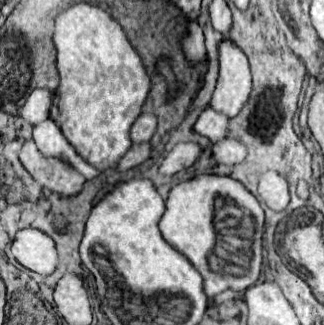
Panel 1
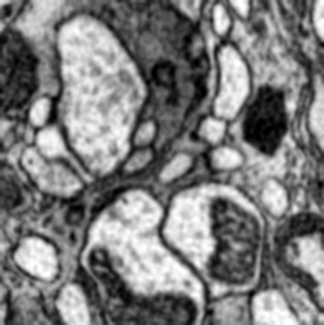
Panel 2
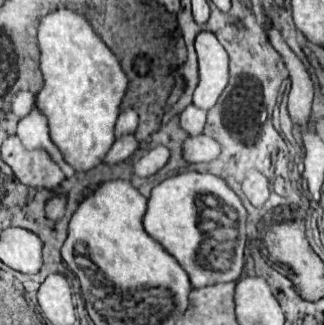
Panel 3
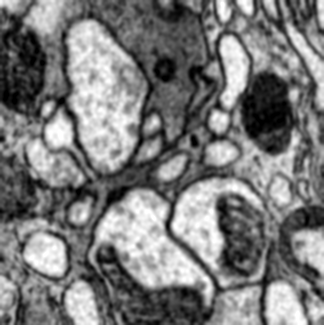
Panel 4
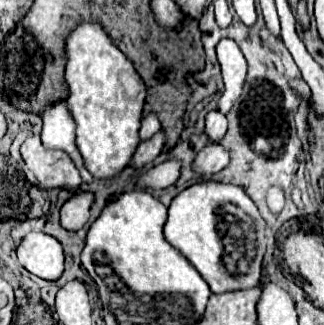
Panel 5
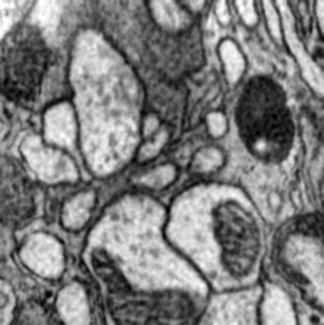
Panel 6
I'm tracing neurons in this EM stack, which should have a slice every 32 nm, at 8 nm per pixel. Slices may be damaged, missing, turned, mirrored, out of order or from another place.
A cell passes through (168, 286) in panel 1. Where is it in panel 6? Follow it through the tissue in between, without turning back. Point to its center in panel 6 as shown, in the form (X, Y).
(151, 297)

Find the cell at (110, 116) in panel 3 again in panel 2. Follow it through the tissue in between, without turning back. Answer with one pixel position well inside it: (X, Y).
(103, 92)

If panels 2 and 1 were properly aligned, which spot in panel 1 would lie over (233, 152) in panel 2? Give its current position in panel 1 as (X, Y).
(233, 145)

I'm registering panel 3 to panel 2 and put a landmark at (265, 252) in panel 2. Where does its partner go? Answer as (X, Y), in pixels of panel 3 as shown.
(247, 242)

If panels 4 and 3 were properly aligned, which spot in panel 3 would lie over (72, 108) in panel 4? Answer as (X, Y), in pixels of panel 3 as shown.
(49, 104)

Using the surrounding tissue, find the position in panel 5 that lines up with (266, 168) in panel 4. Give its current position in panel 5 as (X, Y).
(261, 175)

